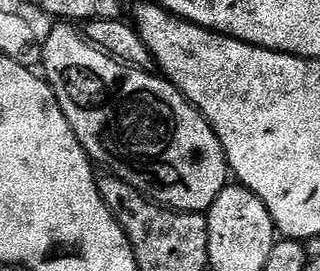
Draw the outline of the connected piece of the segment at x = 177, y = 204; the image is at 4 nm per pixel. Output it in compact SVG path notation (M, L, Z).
M56 24L46 34L42 45L43 77L52 87L70 128L74 128L74 136L78 136L82 148L97 167L105 166L111 177L120 178L169 210L211 210L216 197L229 185L228 161L212 125L167 78L115 62L109 54L93 46L72 24Z

